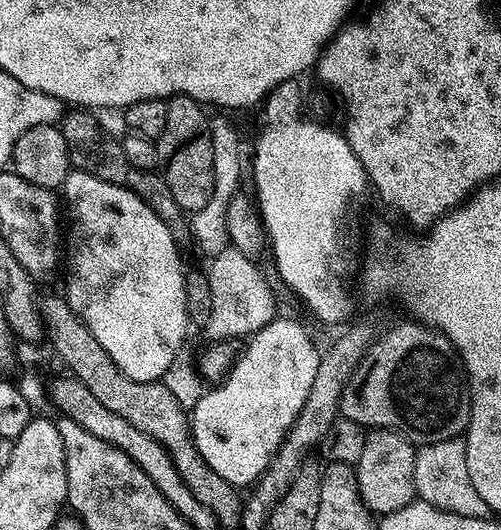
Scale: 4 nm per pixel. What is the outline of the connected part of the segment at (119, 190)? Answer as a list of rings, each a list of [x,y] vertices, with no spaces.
[[[72,171],[66,177],[60,193],[64,198],[65,208],[66,205],[70,208],[71,217],[70,230],[67,233],[65,230],[64,233],[64,265],[66,261],[66,290],[64,290],[64,296],[66,302],[72,307],[72,311],[76,311],[76,315],[82,320],[84,327],[88,327],[88,331],[92,331],[92,335],[96,335],[96,343],[100,343],[100,347],[104,347],[104,351],[108,351],[108,355],[112,355],[112,363],[116,363],[116,367],[120,367],[120,371],[124,371],[124,375],[128,375],[128,379],[162,381],[165,372],[172,364],[172,359],[187,344],[188,318],[186,315],[186,300],[184,299],[184,279],[186,275],[184,264],[182,265],[182,257],[178,254],[179,242],[166,226],[166,220],[160,215],[156,215],[156,211],[147,201],[140,199],[124,185],[113,185],[104,179],[96,179],[91,173]]]

